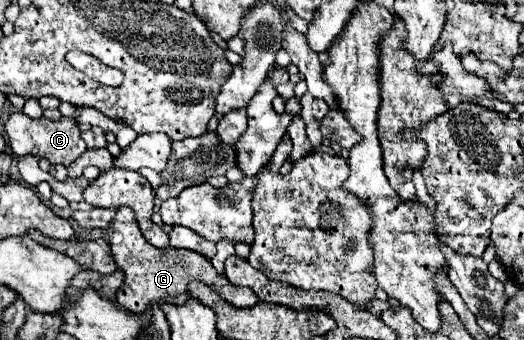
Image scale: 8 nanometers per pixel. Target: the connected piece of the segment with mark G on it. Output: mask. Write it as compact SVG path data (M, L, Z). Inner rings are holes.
M119 208L117 216L111 220L107 228L109 244L117 266L125 272L125 282L117 290L117 304L133 314L145 312L151 304L159 300L183 304L187 300L187 284L191 280L203 280L203 256L199 252L189 250L173 250L173 248L153 248L139 230L139 224L133 216L131 208Z

